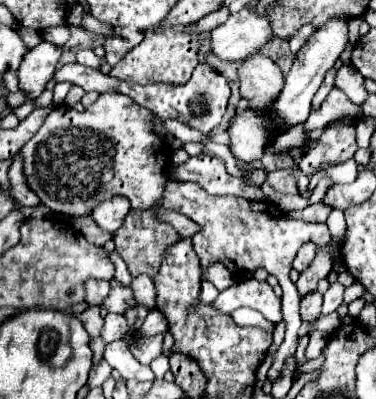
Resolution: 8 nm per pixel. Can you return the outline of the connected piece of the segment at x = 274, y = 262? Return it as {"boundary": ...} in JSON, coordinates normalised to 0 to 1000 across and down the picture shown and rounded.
{"boundary":[[[444,456],[434,501],[423,516],[465,521],[497,536],[524,566],[529,581],[513,586],[513,622],[535,652],[535,677],[545,682],[561,662],[588,657],[598,672],[625,687],[630,677],[678,682],[684,672],[705,672],[721,692],[742,697],[750,722],[747,777],[750,802],[758,807],[758,852],[742,872],[737,902],[715,927],[715,947],[731,952],[753,927],[758,897],[785,887],[790,872],[790,827],[801,817],[798,744],[785,712],[769,697],[779,677],[774,657],[785,652],[785,632],[816,607],[832,607],[843,622],[870,622],[880,612],[880,586],[870,561],[816,561],[801,551],[758,551],[753,541],[731,541],[715,531],[705,506],[673,506],[636,491],[566,491],[551,476],[529,471],[519,456]]]}

